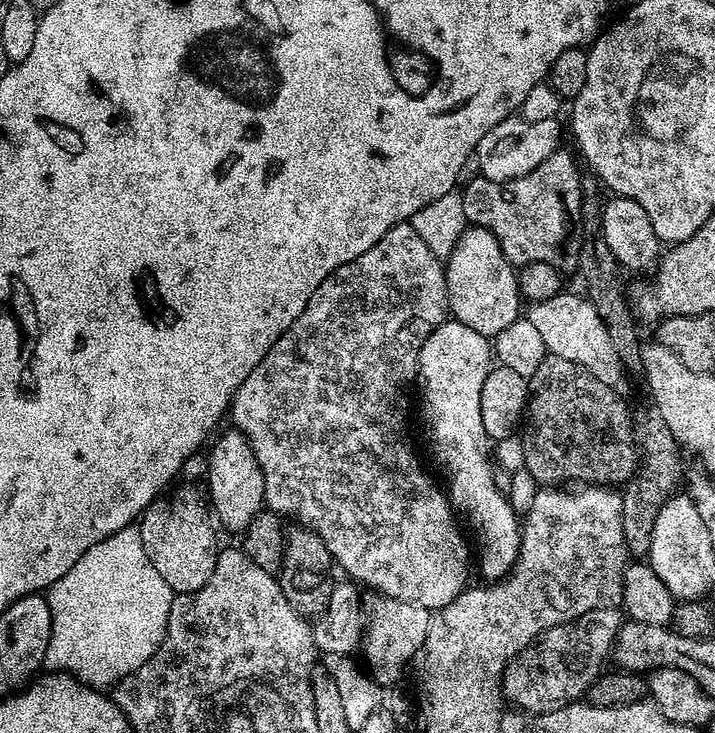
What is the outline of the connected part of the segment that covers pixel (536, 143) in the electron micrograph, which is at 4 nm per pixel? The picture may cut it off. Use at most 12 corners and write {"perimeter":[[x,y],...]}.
{"perimeter":[[504,119],[479,140],[479,173],[508,183],[559,147],[557,119]]}

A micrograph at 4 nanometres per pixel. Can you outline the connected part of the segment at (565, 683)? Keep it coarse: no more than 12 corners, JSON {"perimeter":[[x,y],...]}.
{"perimeter":[[619,607],[546,630],[505,666],[525,714],[583,701],[613,655]]}

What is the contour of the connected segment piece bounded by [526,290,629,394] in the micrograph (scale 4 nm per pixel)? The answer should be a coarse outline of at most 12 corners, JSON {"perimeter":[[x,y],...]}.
{"perimeter":[[561,290],[526,318],[548,354],[627,393],[629,373],[587,295]]}

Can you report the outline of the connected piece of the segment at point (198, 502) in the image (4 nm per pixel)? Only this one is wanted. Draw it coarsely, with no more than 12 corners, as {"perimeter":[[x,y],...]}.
{"perimeter":[[192,486],[141,513],[142,544],[177,595],[200,590],[220,549]]}

